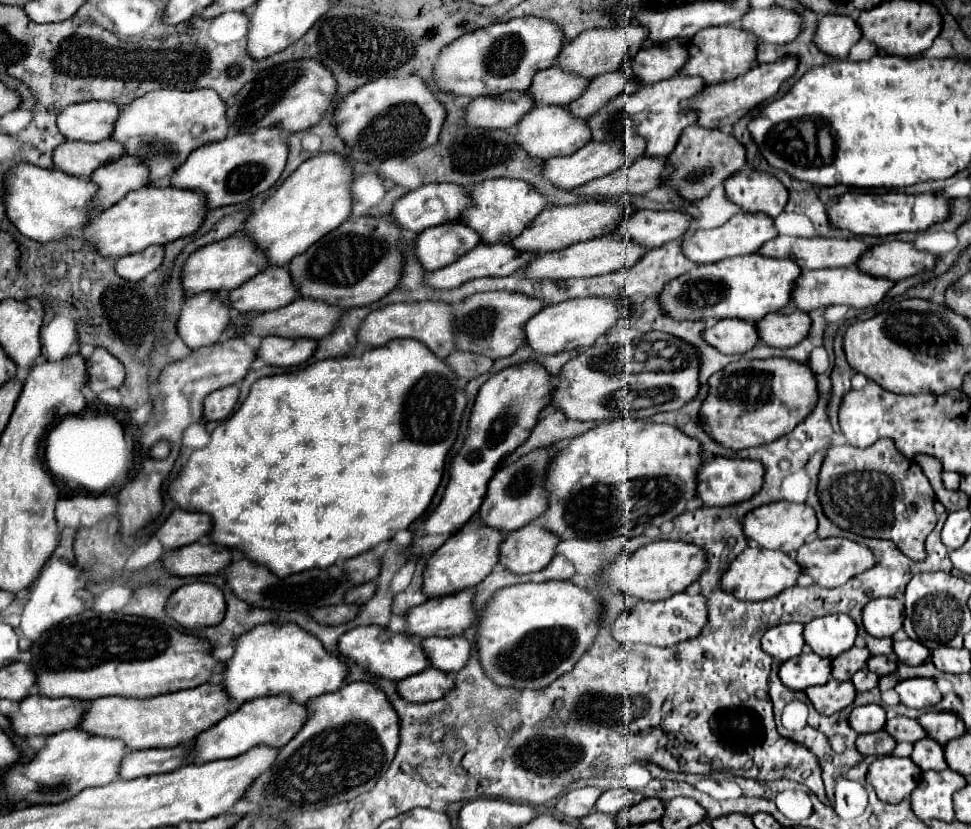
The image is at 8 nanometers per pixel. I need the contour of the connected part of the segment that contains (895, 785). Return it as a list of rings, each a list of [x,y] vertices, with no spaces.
[[[886,755],[876,759],[868,769],[868,779],[876,795],[886,803],[900,803],[910,797],[918,785],[922,769],[910,757]]]

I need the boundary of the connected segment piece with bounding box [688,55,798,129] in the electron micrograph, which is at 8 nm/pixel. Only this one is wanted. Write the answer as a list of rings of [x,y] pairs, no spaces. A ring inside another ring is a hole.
[[[784,55],[774,63],[760,63],[752,67],[746,75],[740,75],[732,81],[722,81],[720,85],[708,85],[704,93],[688,101],[688,107],[698,111],[698,125],[706,129],[730,129],[738,119],[742,119],[746,113],[750,113],[754,107],[774,99],[780,85],[790,79],[798,69],[798,57],[796,55]]]

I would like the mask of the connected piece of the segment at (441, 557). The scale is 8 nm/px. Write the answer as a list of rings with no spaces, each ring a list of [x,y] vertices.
[[[472,515],[470,519],[472,521],[468,521],[456,535],[450,535],[448,541],[444,541],[444,545],[438,547],[428,559],[424,569],[424,593],[428,593],[428,597],[444,597],[466,587],[476,587],[498,565],[500,545],[506,533],[482,525],[478,515]]]

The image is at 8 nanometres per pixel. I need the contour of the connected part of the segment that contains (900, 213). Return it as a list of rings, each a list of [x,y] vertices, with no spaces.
[[[844,193],[836,207],[828,211],[830,221],[838,229],[848,229],[856,235],[894,235],[902,231],[926,231],[928,227],[948,219],[952,211],[950,199],[934,193],[906,195],[906,193]]]

